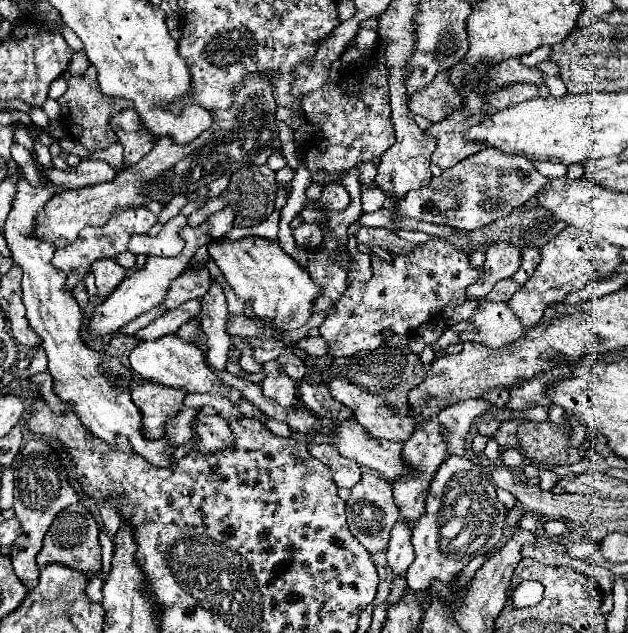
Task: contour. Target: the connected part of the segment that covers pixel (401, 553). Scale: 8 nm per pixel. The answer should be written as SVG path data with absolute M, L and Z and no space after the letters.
M404 520L396 522L396 526L392 528L392 538L386 548L386 558L394 576L406 576L406 570L414 560L414 552L410 544L410 530L412 530L410 524L406 524Z

